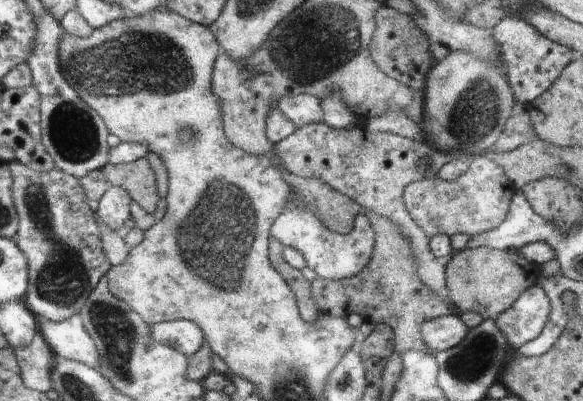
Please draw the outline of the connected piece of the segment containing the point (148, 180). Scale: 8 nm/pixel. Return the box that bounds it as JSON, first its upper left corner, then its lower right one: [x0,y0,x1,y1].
[100,157,160,214]

